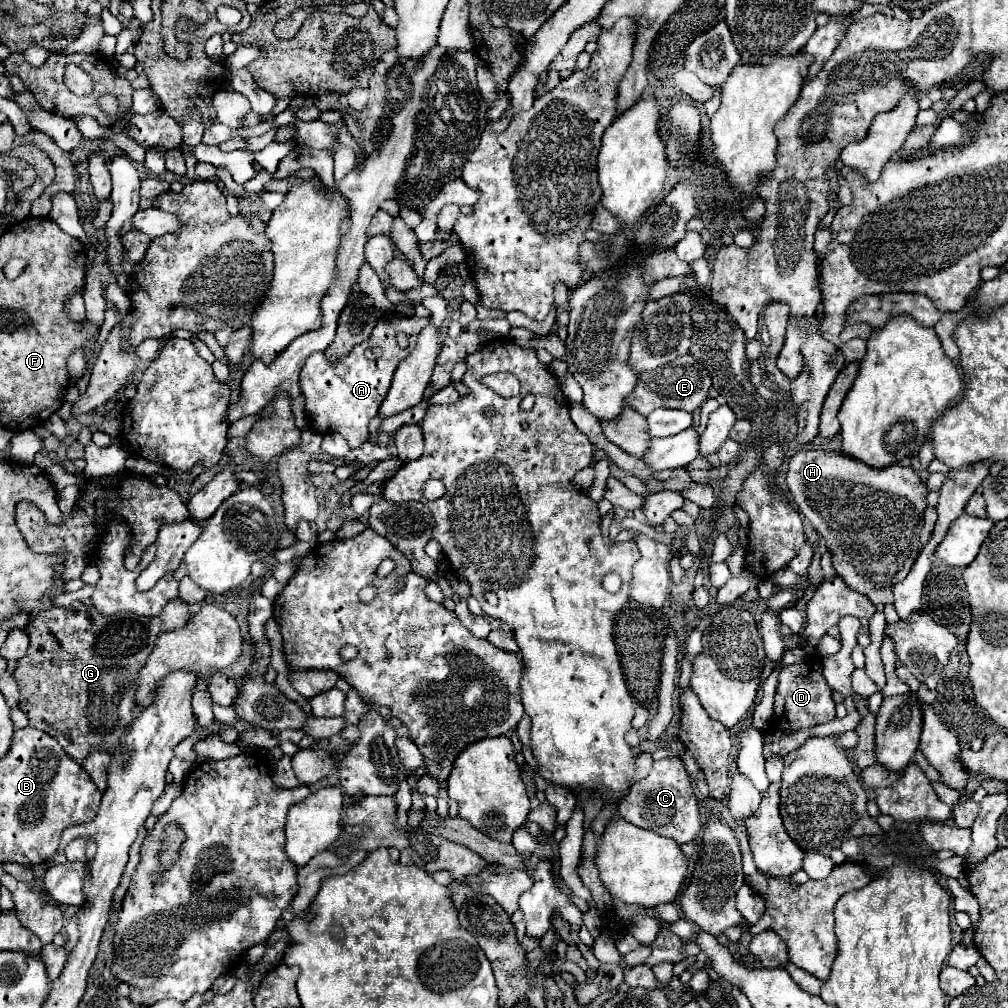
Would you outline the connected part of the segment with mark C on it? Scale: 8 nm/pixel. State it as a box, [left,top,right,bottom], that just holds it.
[618,758,702,844]

